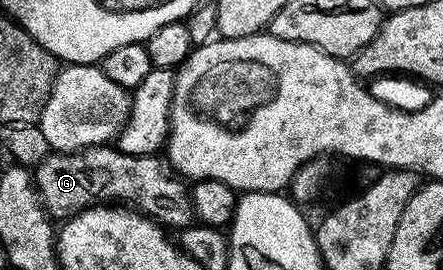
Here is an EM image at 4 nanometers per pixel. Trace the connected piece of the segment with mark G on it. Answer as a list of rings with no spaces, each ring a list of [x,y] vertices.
[[[111,144],[95,145],[92,149],[81,149],[79,153],[52,151],[42,164],[35,166],[34,176],[44,210],[53,219],[67,219],[92,205],[119,203],[172,231],[186,229],[190,224],[189,186],[160,155],[126,155]]]

